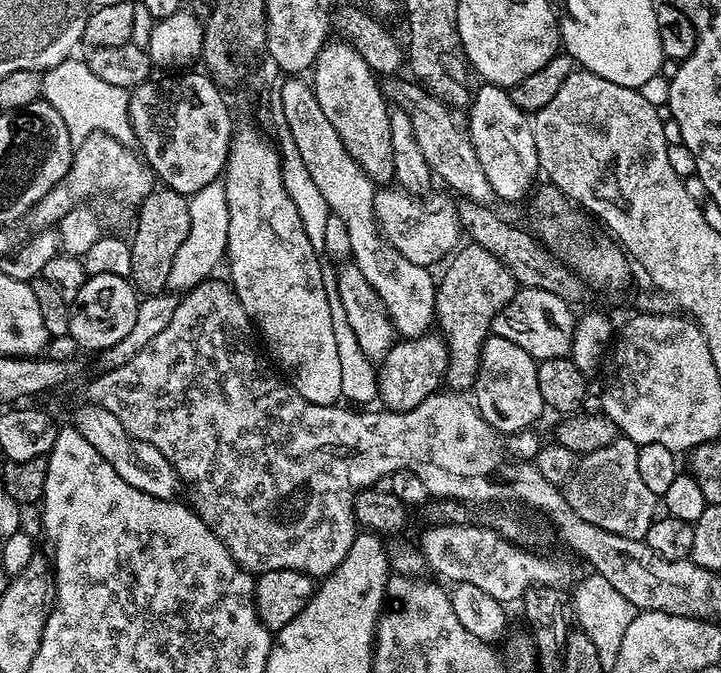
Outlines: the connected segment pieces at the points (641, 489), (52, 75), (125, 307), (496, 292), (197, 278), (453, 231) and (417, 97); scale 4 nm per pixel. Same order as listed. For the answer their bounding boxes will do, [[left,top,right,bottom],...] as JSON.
[[563,438,662,540],[41,57,134,146],[71,274,140,350],[436,243,518,390],[168,183,230,294],[374,186,462,269],[383,78,497,205]]

